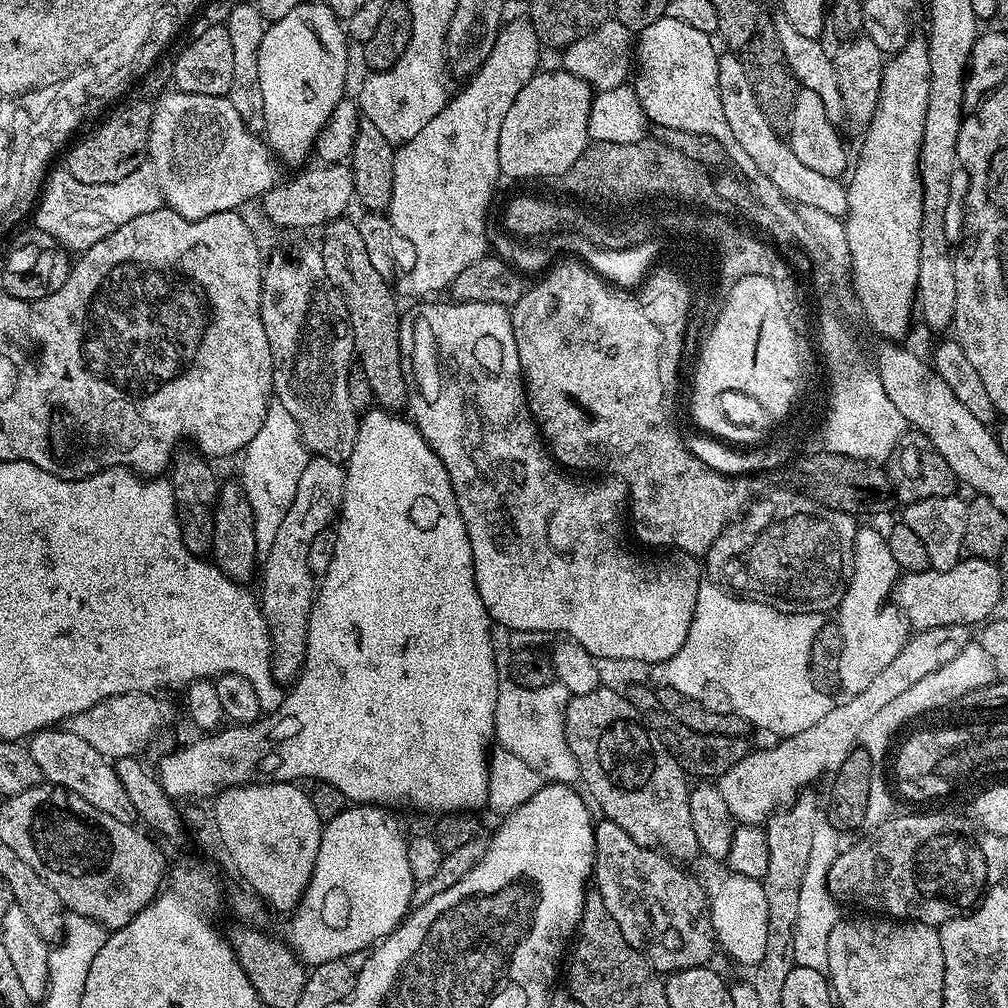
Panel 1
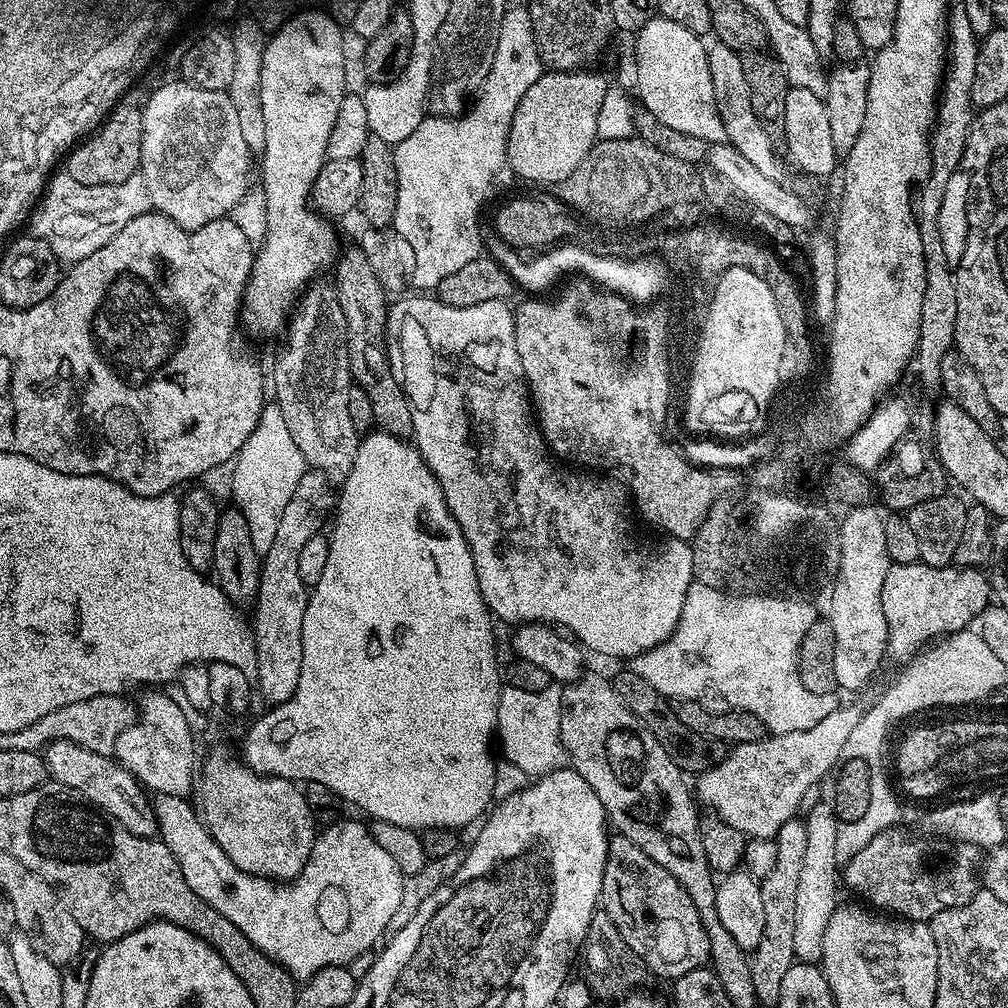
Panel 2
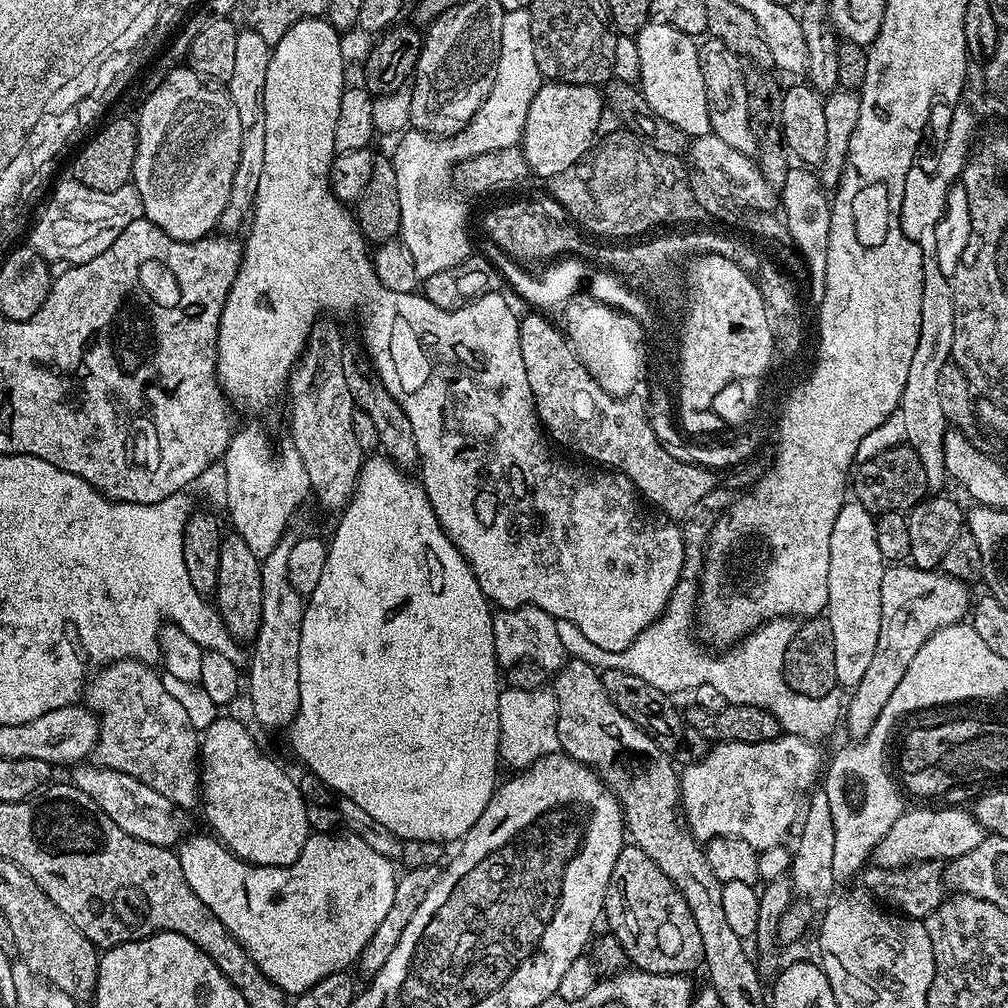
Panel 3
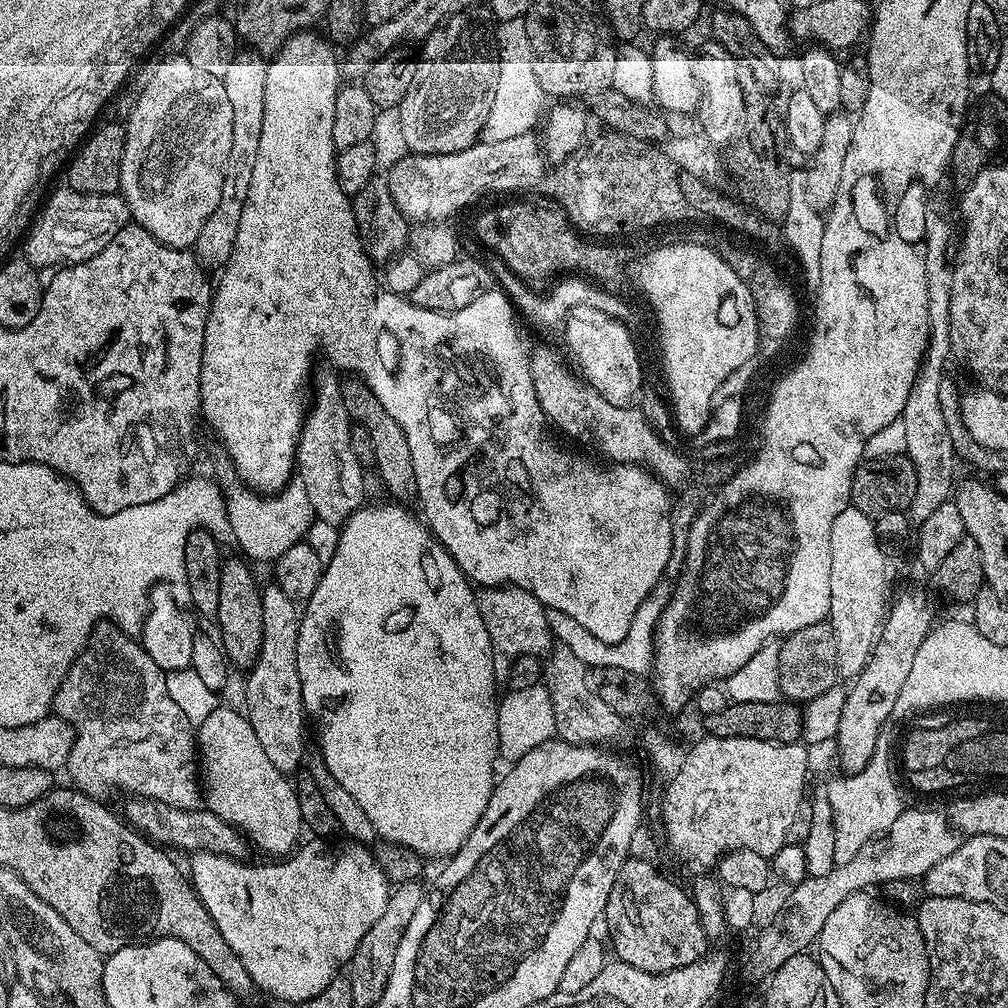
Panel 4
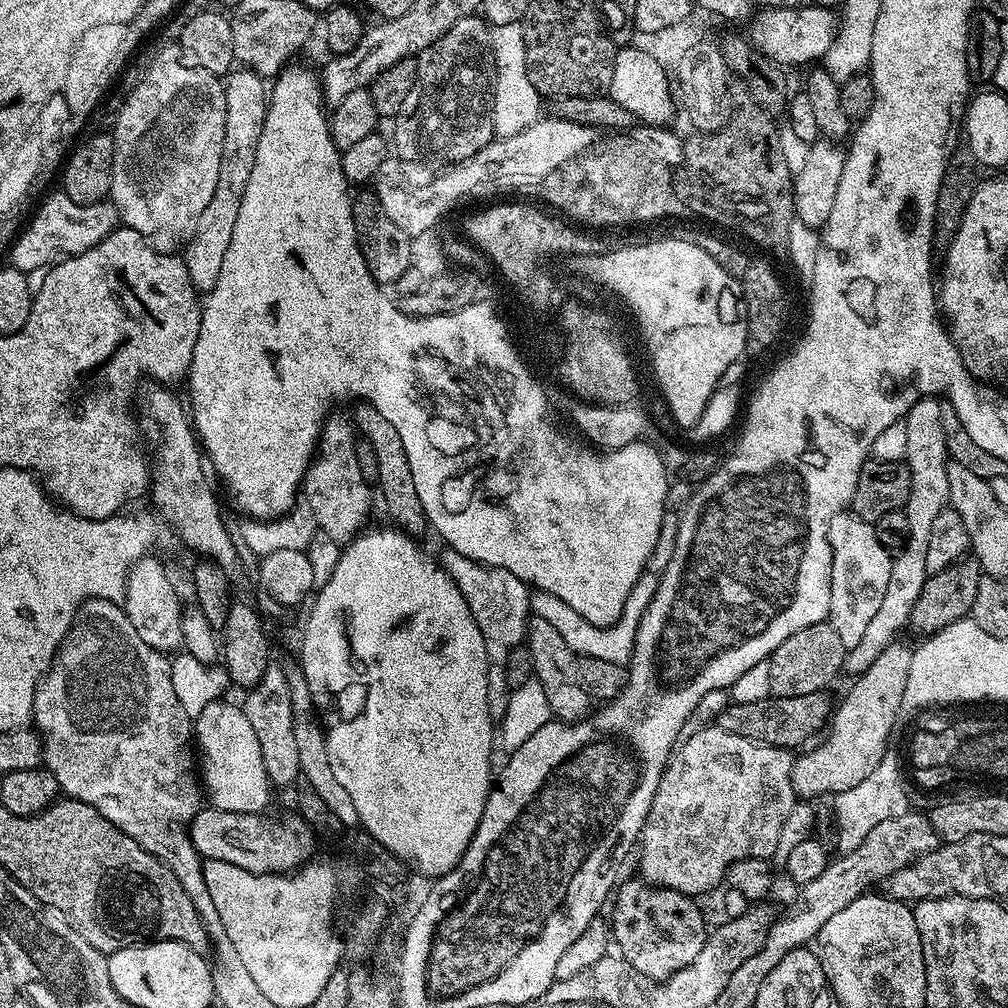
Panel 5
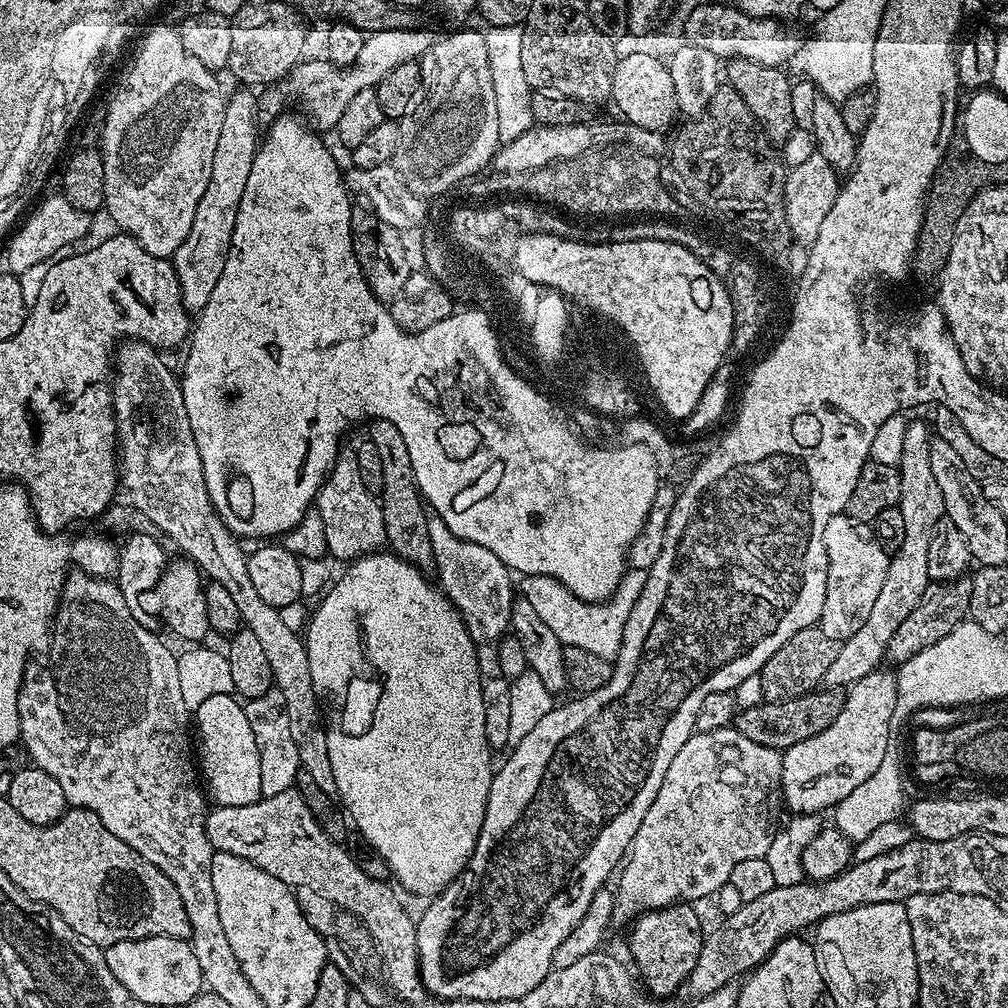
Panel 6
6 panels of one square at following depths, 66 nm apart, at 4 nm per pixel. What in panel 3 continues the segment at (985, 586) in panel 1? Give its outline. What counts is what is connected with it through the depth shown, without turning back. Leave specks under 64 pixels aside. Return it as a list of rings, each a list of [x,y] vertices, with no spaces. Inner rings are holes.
[[[896,562],[885,567],[882,574],[882,622],[878,626],[878,646],[874,646],[874,658],[870,658],[870,667],[862,682],[851,689],[846,700],[846,724],[852,738],[863,738],[873,731],[876,719],[892,702],[894,690],[898,690],[898,682],[902,682],[902,674],[910,670],[910,662],[914,662],[914,654],[922,650],[922,646],[935,632],[951,624],[961,623],[969,615],[974,596],[968,593],[969,585],[963,580],[954,578],[942,570],[918,568],[911,562]]]

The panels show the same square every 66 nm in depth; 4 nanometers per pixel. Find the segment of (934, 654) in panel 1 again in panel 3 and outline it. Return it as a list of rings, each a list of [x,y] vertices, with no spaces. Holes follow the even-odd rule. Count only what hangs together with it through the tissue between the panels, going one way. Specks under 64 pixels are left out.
[[[781,734],[777,740],[762,742],[716,742],[701,760],[683,765],[680,777],[680,807],[682,819],[692,835],[701,842],[718,836],[729,836],[750,842],[761,853],[770,846],[784,844],[784,835],[797,823],[799,802],[809,795],[822,772],[820,752],[811,740]]]

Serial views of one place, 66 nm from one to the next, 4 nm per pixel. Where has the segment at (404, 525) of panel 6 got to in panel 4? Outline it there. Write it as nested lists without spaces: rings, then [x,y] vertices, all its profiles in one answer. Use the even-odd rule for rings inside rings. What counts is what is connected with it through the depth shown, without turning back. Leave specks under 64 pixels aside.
[[[348,378],[342,384],[342,398],[346,402],[346,410],[353,421],[361,424],[370,434],[370,442],[374,446],[374,471],[396,502],[415,501],[418,496],[418,481],[414,474],[414,458],[410,454],[410,442],[406,442],[406,434],[402,434],[402,426],[390,418],[390,414],[382,407],[382,402],[374,398],[374,394],[359,378]]]

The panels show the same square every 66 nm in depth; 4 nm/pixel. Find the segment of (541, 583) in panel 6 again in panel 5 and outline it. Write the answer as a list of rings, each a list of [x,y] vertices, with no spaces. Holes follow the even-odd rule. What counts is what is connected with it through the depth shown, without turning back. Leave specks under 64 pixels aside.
[[[639,587],[630,590],[630,598],[626,598],[624,613],[615,624],[608,628],[599,628],[586,622],[586,618],[582,618],[577,612],[570,610],[570,606],[566,606],[566,602],[562,602],[560,598],[554,598],[554,594],[549,592],[533,591],[530,596],[530,608],[538,618],[546,618],[546,622],[550,622],[550,626],[554,626],[554,630],[558,630],[558,635],[566,641],[566,646],[570,646],[570,650],[576,653],[577,657],[602,658],[606,662],[627,665],[632,655],[632,643],[636,637],[636,624],[640,621],[642,611],[641,594]]]

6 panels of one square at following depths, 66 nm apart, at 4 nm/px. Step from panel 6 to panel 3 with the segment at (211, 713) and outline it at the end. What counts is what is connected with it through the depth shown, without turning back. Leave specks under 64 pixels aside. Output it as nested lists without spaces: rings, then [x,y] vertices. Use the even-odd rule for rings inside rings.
[[[221,715],[200,736],[200,800],[204,816],[211,831],[224,847],[229,848],[240,860],[258,866],[290,866],[302,854],[306,838],[310,835],[306,818],[306,802],[300,793],[299,783],[288,777],[280,764],[275,764],[256,745],[252,732],[240,720]]]

